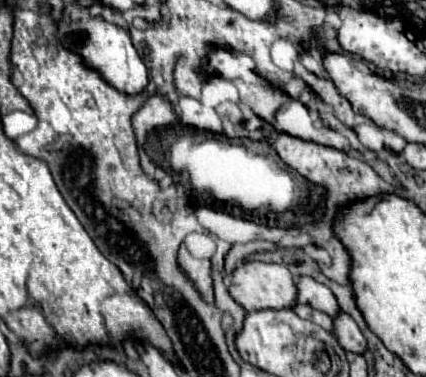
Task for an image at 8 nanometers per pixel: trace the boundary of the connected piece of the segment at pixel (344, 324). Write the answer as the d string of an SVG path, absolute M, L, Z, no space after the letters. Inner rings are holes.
M344 312L334 320L334 336L338 338L340 346L346 352L354 352L354 354L364 354L366 352L366 338L362 336L356 322Z

